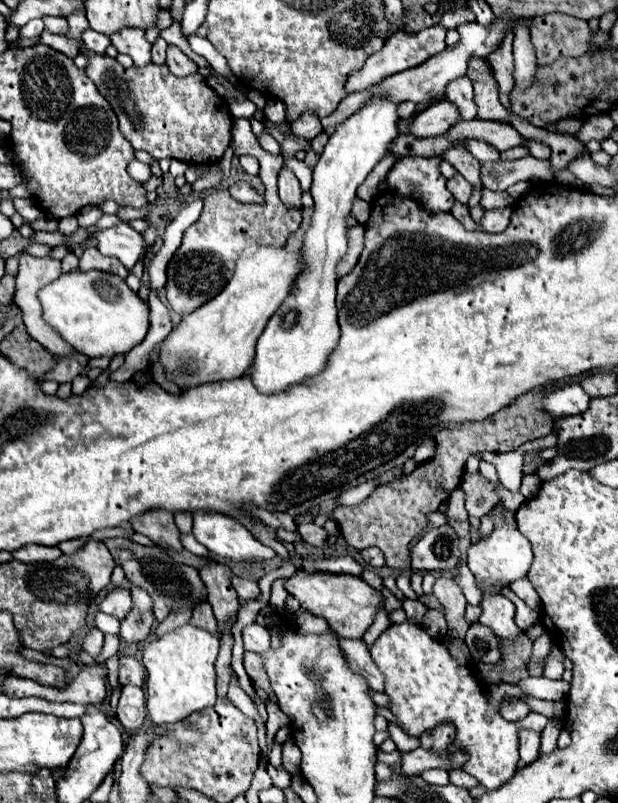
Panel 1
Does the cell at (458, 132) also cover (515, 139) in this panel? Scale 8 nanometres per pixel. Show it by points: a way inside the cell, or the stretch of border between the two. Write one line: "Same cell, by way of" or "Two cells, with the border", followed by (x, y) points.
Same cell, by way of (498, 139)

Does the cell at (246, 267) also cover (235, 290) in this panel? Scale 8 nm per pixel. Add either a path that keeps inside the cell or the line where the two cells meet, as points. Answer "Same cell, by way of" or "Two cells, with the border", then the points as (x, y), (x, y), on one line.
Same cell, by way of (246, 279)

